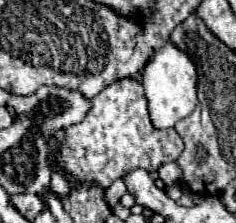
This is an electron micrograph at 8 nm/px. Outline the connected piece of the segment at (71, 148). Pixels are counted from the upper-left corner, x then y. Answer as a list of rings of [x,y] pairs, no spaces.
[[[127,77],[127,79],[119,79],[113,85],[105,87],[99,95],[95,95],[91,99],[91,109],[89,109],[83,123],[71,125],[69,129],[65,129],[65,141],[61,143],[59,157],[55,159],[55,163],[59,163],[59,167],[63,171],[67,171],[73,179],[91,181],[91,183],[107,189],[115,179],[123,177],[131,169],[141,167],[145,171],[157,171],[163,163],[177,161],[181,151],[183,151],[183,141],[181,141],[181,137],[177,135],[175,129],[159,131],[151,125],[147,105],[145,105],[143,85],[139,81]]]

